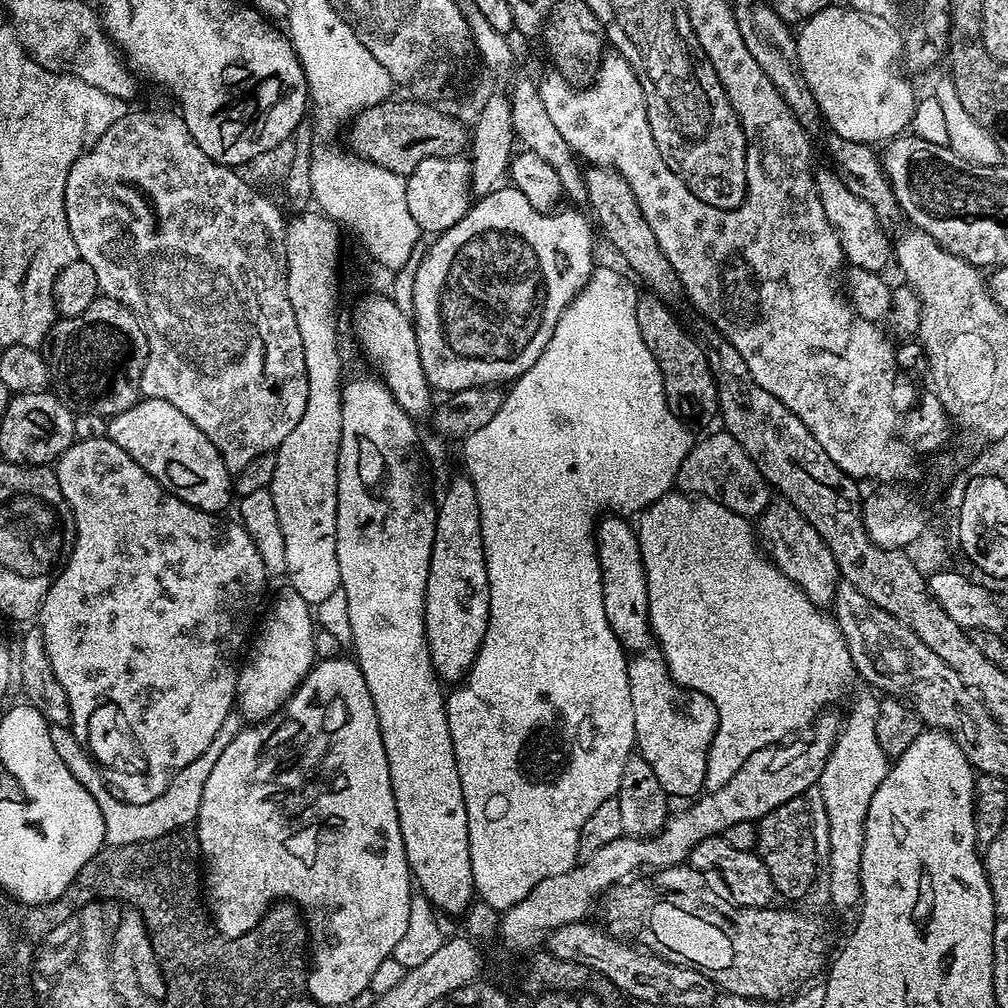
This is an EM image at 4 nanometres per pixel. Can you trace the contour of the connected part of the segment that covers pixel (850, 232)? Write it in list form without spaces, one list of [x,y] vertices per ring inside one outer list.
[[[825,166],[824,169],[815,173],[818,196],[822,202],[822,210],[826,210],[826,218],[830,226],[838,234],[838,242],[844,248],[844,259],[853,268],[861,268],[876,273],[883,273],[884,267],[894,260],[894,244],[884,233],[882,217],[876,213],[874,206],[870,202],[859,200],[838,178],[838,174],[831,167]]]

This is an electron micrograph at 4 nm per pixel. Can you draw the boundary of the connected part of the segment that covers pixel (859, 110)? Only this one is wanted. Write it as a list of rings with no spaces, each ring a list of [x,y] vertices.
[[[833,4],[803,21],[796,34],[796,49],[806,84],[818,103],[823,121],[828,128],[832,128],[833,135],[874,146],[878,142],[894,140],[911,127],[918,98],[898,69],[898,62],[900,60],[901,63],[904,56],[903,40],[896,26],[888,20],[867,16],[847,5]]]

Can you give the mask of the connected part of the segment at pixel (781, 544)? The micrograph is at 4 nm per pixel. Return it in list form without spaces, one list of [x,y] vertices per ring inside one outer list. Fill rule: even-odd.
[[[780,498],[769,503],[768,509],[758,517],[758,544],[769,560],[776,565],[790,582],[794,582],[814,602],[817,608],[824,610],[835,601],[836,589],[841,583],[840,567],[836,565],[836,556],[830,546],[810,526],[810,522],[794,505]]]

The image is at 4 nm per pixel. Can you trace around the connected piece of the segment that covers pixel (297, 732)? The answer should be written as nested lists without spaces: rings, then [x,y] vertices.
[[[332,656],[329,660],[324,658],[317,659],[312,665],[312,669],[306,674],[304,681],[294,690],[294,694],[288,700],[284,707],[279,708],[274,715],[269,716],[263,722],[253,723],[251,726],[245,726],[240,729],[240,733],[234,738],[234,742],[230,742],[230,746],[226,746],[226,750],[222,750],[222,754],[218,757],[218,762],[214,762],[214,770],[210,770],[210,778],[206,778],[206,787],[202,789],[202,806],[196,815],[194,831],[198,842],[200,843],[200,854],[203,863],[206,865],[206,886],[212,887],[212,904],[214,905],[214,918],[219,918],[221,927],[227,930],[232,936],[237,936],[243,928],[249,928],[252,920],[260,917],[260,908],[264,904],[268,904],[268,896],[280,896],[286,894],[288,896],[296,896],[304,905],[308,907],[310,919],[314,921],[314,930],[316,932],[316,974],[317,977],[310,980],[310,991],[316,992],[319,999],[325,999],[328,1002],[339,1002],[350,998],[353,1002],[359,1001],[359,996],[369,991],[371,986],[371,978],[376,973],[378,966],[382,962],[391,957],[394,946],[398,946],[398,942],[402,939],[402,934],[406,931],[406,922],[410,922],[410,898],[414,891],[414,881],[412,871],[408,869],[408,859],[406,858],[406,850],[402,846],[402,830],[398,826],[398,810],[394,806],[394,794],[392,793],[392,783],[390,782],[390,766],[386,762],[386,750],[382,746],[382,730],[378,722],[378,714],[374,714],[374,698],[370,698],[370,690],[366,686],[366,678],[362,678],[362,670],[355,659],[348,658],[343,660],[340,656]]]

